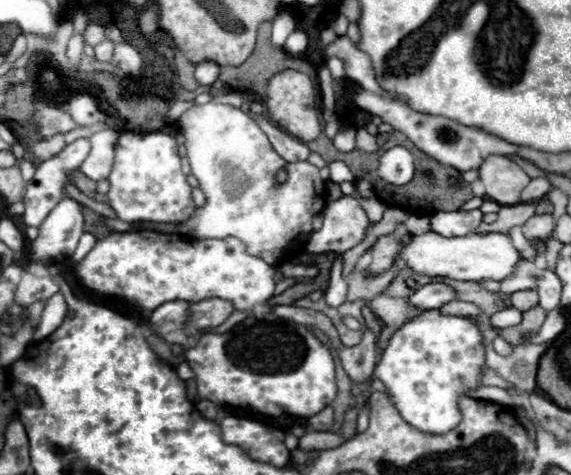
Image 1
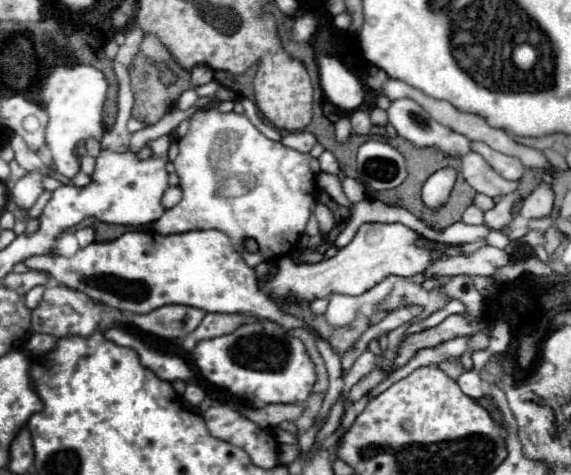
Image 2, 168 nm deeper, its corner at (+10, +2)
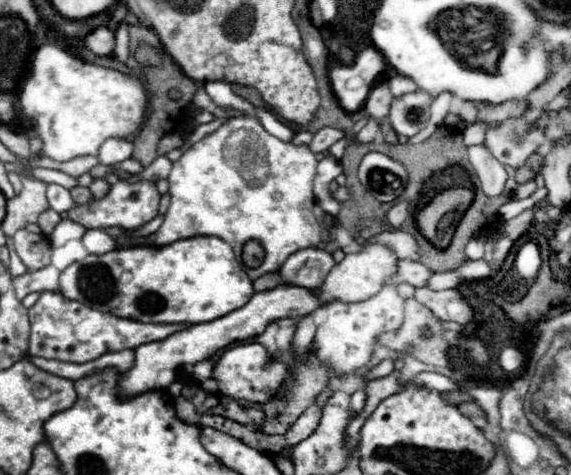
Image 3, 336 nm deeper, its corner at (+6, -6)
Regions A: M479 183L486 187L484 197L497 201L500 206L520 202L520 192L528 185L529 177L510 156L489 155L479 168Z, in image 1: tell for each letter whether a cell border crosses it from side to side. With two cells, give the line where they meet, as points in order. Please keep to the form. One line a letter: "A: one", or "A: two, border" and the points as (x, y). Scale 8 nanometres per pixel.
A: one

